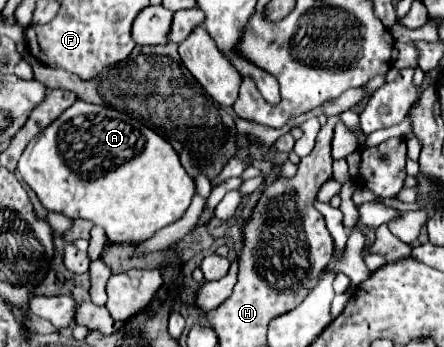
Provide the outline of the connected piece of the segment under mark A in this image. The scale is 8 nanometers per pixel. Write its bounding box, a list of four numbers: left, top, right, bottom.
[17,100,195,244]

